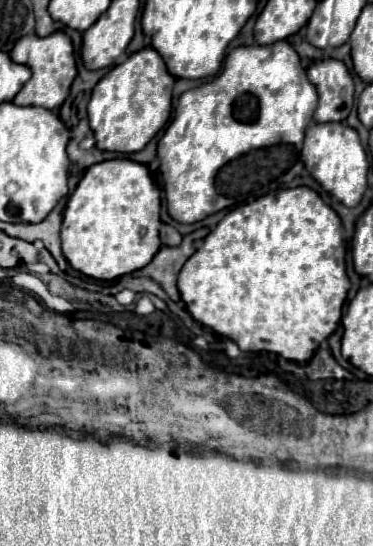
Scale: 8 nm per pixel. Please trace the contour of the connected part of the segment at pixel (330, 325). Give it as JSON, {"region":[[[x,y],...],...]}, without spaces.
{"region":[[[286,188],[230,210],[204,238],[196,254],[186,260],[178,274],[177,288],[180,290],[182,286],[182,300],[194,320],[234,340],[240,350],[266,350],[304,364],[320,342],[336,330],[342,318],[342,306],[350,288],[345,254],[338,214],[326,206],[312,188]]]}

